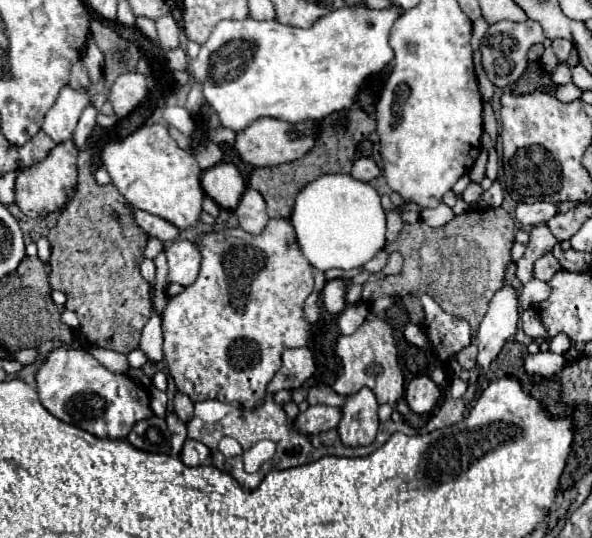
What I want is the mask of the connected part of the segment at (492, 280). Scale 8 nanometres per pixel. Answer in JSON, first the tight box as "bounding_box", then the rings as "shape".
{"bounding_box":[363,209,515,337],"shape":[[[487,209],[487,211],[467,211],[463,215],[455,215],[443,227],[431,229],[423,221],[413,225],[405,223],[401,233],[393,243],[385,247],[387,253],[399,251],[403,255],[403,269],[399,275],[381,277],[377,281],[367,281],[363,285],[363,301],[371,303],[379,297],[403,297],[411,293],[427,293],[433,301],[453,313],[455,317],[465,317],[473,325],[473,337],[477,327],[485,315],[485,309],[497,289],[505,283],[505,269],[509,267],[511,247],[515,243],[515,221],[503,209]]]}

